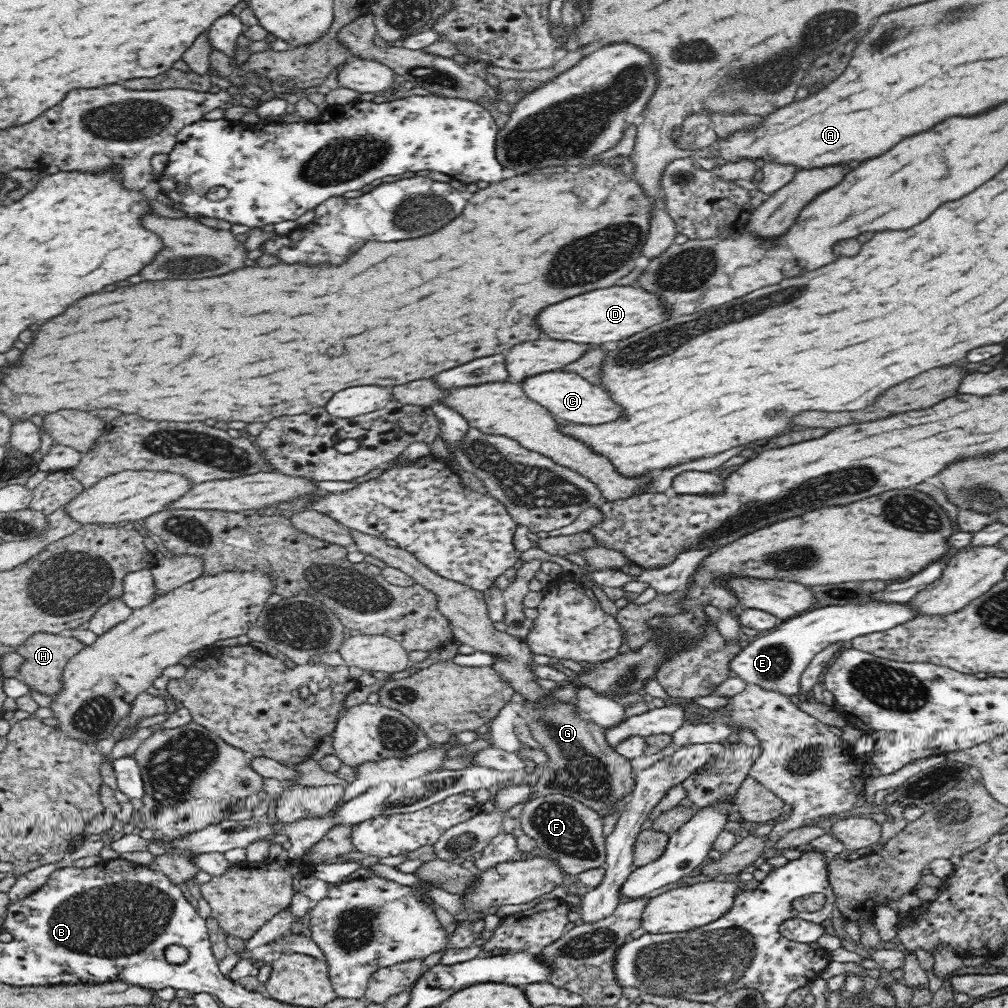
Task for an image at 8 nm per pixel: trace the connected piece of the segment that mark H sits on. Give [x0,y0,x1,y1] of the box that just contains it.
[14,632,84,695]

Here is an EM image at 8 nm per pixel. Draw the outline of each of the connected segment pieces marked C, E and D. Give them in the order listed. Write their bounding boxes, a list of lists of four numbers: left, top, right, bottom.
[[519,369,622,424],[729,600,916,697],[538,286,668,344]]

